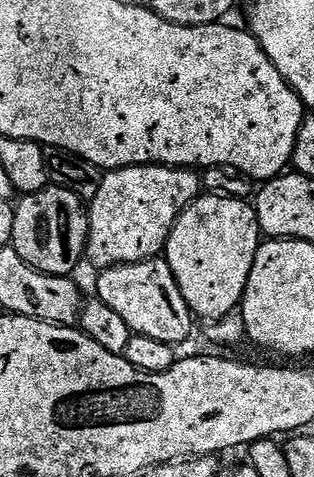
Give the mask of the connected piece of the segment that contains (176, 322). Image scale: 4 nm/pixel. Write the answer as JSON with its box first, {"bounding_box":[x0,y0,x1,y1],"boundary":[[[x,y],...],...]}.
{"bounding_box":[95,256,194,347],"boundary":[[[163,256],[129,265],[112,265],[109,269],[99,270],[98,276],[95,296],[102,303],[107,303],[125,321],[126,327],[132,329],[133,334],[173,347],[179,346],[179,341],[191,335],[194,314],[186,299],[182,299],[174,271],[170,271]]]}

